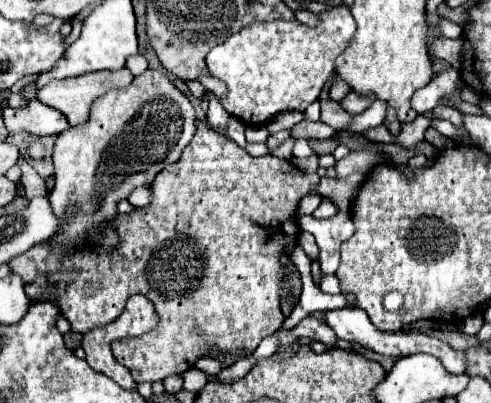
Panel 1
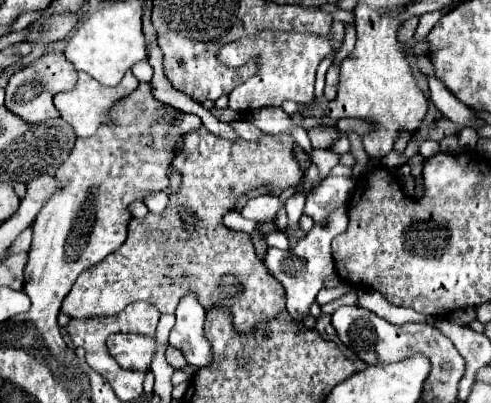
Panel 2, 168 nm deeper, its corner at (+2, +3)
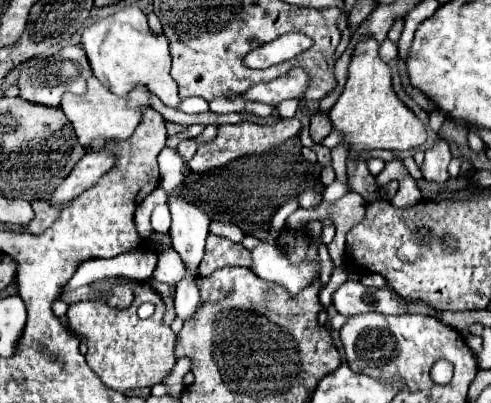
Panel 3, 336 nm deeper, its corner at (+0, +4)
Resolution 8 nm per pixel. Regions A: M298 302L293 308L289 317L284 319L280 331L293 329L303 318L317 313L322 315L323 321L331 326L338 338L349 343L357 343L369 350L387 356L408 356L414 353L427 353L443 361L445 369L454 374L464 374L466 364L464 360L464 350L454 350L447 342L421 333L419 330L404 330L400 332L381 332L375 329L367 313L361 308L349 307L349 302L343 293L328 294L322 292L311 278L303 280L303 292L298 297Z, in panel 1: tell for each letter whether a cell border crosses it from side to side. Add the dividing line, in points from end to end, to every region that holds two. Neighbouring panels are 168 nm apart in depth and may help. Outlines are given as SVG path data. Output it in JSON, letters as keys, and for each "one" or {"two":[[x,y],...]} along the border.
{"A":{"two":[[348,307],[329,309],[321,314]]}}

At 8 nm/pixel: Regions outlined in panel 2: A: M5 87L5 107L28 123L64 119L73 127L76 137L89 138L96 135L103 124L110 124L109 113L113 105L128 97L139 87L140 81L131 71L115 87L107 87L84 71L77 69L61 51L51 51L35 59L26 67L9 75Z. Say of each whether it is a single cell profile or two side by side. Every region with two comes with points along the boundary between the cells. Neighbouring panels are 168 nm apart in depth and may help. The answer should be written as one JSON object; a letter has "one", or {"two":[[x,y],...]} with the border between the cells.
{"A":{"two":[[78,72],[76,84],[71,89],[59,92],[52,99],[60,117]]}}

